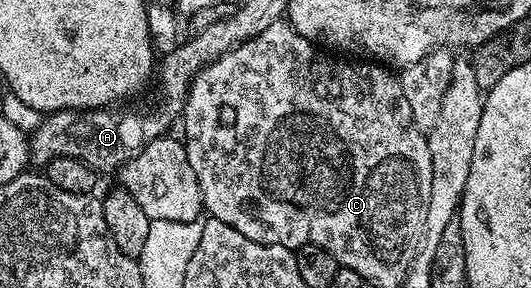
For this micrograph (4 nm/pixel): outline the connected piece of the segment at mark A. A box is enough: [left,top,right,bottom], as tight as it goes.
[28,107,140,174]

